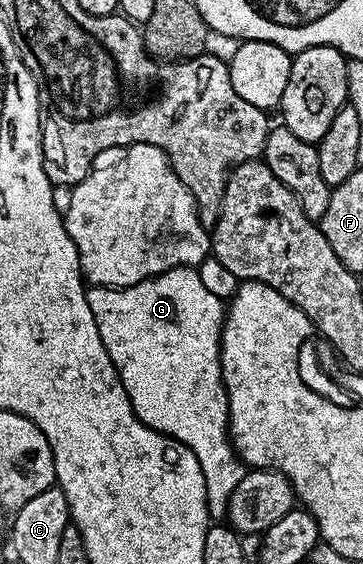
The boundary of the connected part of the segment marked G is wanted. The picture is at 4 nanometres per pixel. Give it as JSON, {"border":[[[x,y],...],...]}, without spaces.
{"border":[[[176,267],[130,287],[90,286],[85,296],[87,305],[91,305],[91,313],[95,313],[105,351],[123,381],[123,389],[127,389],[127,397],[139,421],[187,445],[187,449],[199,457],[199,469],[203,469],[203,477],[209,485],[210,512],[225,513],[233,489],[247,471],[228,439],[227,393],[223,373],[219,369],[219,332],[225,324],[226,304],[209,295],[203,281],[199,281],[195,267]]]}

